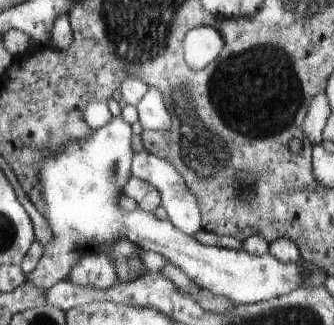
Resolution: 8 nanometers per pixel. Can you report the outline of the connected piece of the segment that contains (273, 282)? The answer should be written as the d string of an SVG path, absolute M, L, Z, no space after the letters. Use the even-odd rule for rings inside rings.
M122 116L113 117L103 128L93 129L93 133L85 140L71 142L60 154L54 154L54 159L46 159L42 163L42 191L45 201L45 211L40 212L51 227L53 238L44 246L42 257L35 270L25 275L25 281L46 291L59 281L69 279L69 271L76 266L78 260L88 254L100 254L104 248L113 244L118 238L126 238L142 250L151 251L164 256L171 264L179 267L200 288L213 294L227 297L237 306L253 304L264 300L280 297L300 287L301 269L304 261L298 264L283 264L270 254L263 256L250 255L242 250L234 251L216 246L203 246L194 236L186 235L176 229L168 219L154 217L153 212L145 212L140 208L134 211L124 211L119 205L123 195L125 181L131 175L131 161L134 152L130 146L133 129Z

